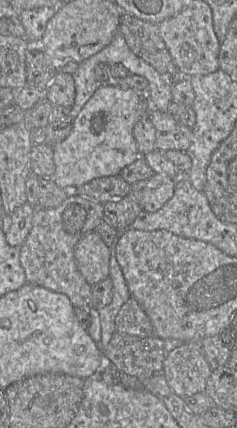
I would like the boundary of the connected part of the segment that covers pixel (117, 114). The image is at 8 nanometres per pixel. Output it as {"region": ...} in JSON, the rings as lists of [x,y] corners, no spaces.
{"region":[[[111,84],[99,86],[73,120],[70,134],[53,147],[55,172],[53,181],[63,190],[74,191],[93,179],[118,176],[121,170],[140,157],[133,127],[141,119],[149,116],[146,96],[132,89],[123,89]]]}

